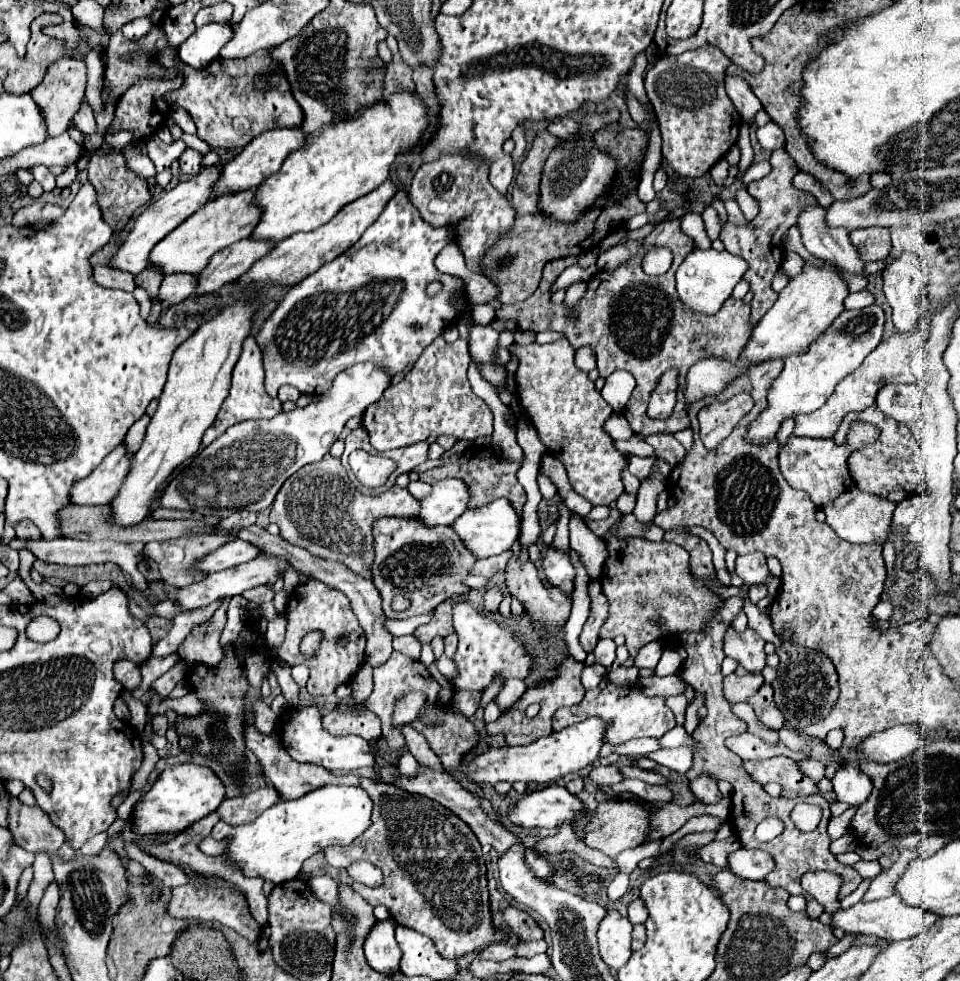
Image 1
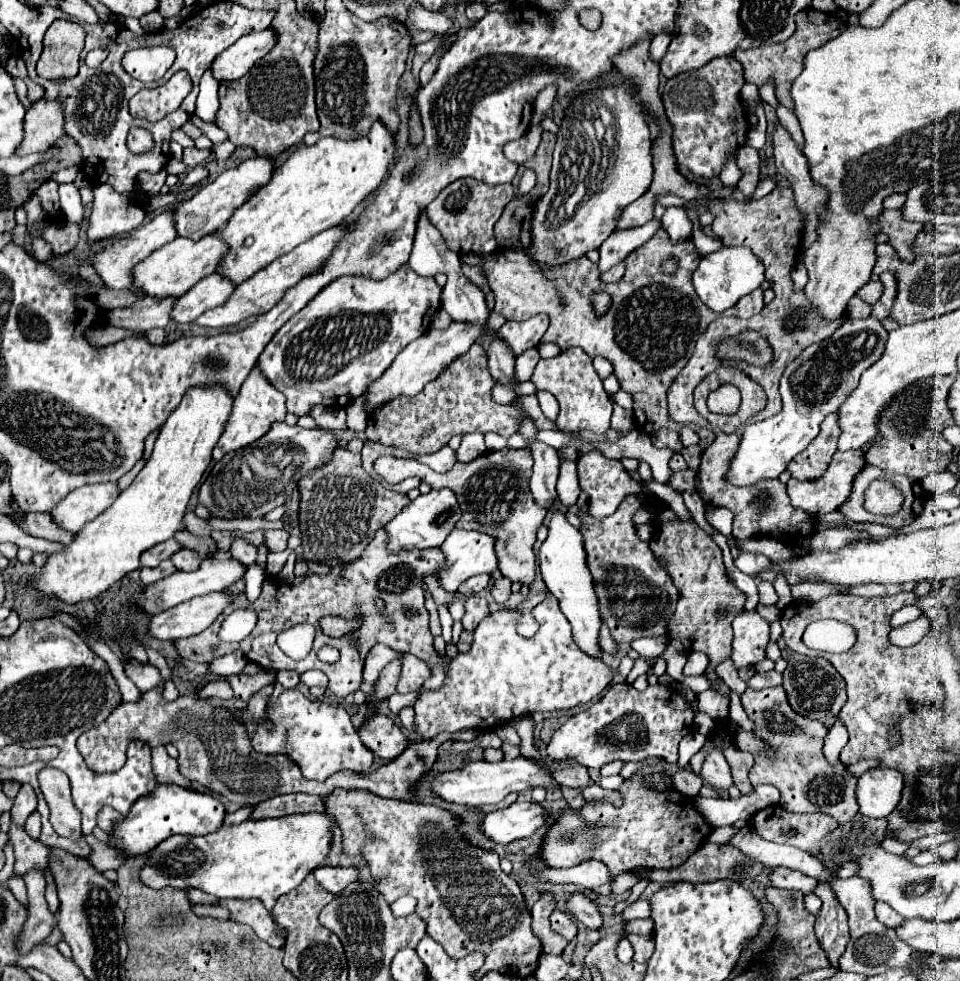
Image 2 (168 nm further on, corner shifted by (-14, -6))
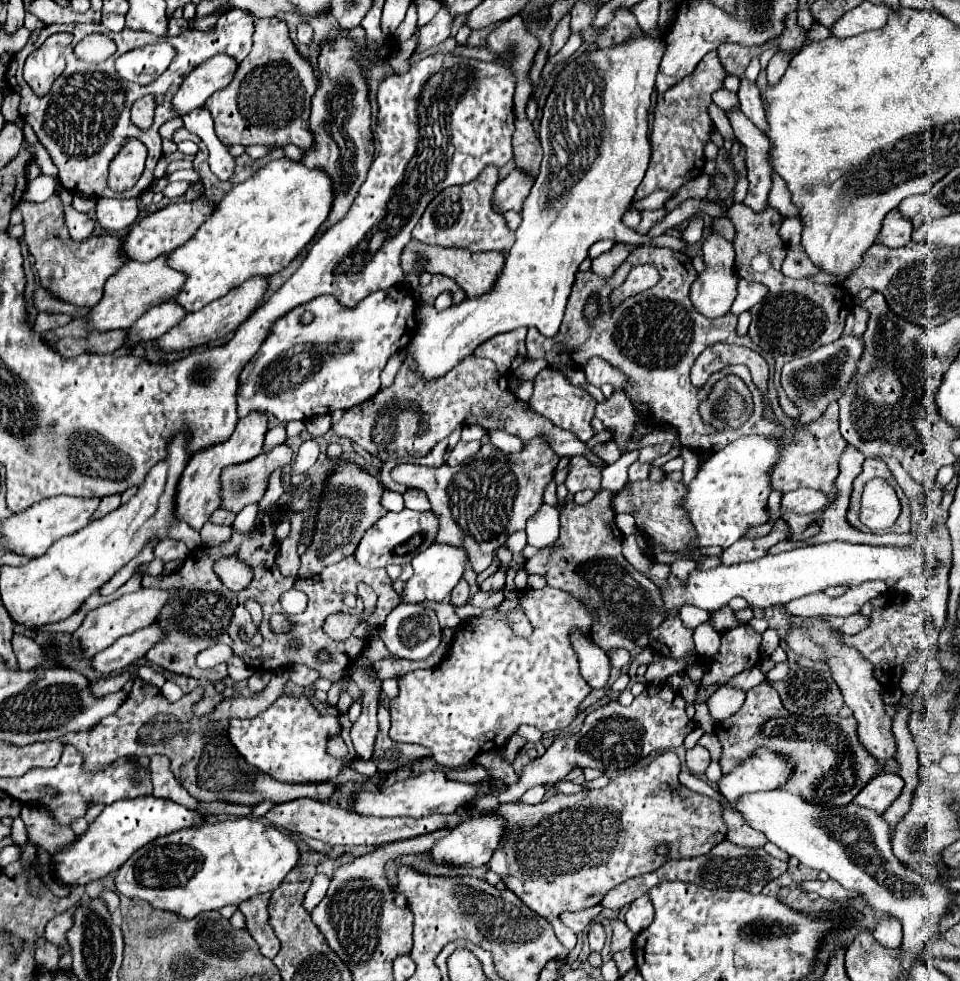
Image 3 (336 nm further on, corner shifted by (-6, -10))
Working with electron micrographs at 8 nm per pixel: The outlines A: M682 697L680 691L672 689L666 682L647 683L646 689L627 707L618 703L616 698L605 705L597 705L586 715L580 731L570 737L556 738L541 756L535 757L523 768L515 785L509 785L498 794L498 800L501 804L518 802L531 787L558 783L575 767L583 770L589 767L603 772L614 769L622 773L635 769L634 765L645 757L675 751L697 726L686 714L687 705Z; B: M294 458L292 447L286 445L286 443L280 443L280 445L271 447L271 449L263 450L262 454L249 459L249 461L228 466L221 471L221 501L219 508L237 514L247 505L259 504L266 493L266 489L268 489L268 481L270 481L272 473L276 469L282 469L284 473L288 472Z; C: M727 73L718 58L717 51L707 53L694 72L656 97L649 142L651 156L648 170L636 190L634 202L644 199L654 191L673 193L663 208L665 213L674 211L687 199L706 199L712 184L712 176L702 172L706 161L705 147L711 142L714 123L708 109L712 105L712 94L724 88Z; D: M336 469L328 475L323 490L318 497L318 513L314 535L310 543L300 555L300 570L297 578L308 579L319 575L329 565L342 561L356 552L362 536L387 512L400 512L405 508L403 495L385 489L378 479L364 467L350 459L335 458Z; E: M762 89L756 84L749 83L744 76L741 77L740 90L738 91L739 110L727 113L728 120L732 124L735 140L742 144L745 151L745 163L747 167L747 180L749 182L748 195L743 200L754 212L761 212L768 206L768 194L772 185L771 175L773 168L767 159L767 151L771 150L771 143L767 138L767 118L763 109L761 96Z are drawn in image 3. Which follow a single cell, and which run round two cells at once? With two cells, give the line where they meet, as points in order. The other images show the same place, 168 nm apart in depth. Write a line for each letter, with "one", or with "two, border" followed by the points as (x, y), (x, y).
A: one
B: one
C: two, border (701, 172), (688, 180), (673, 195)
D: two, border (384, 488), (379, 502), (387, 511)
E: two, border (738, 110), (741, 110), (766, 136)

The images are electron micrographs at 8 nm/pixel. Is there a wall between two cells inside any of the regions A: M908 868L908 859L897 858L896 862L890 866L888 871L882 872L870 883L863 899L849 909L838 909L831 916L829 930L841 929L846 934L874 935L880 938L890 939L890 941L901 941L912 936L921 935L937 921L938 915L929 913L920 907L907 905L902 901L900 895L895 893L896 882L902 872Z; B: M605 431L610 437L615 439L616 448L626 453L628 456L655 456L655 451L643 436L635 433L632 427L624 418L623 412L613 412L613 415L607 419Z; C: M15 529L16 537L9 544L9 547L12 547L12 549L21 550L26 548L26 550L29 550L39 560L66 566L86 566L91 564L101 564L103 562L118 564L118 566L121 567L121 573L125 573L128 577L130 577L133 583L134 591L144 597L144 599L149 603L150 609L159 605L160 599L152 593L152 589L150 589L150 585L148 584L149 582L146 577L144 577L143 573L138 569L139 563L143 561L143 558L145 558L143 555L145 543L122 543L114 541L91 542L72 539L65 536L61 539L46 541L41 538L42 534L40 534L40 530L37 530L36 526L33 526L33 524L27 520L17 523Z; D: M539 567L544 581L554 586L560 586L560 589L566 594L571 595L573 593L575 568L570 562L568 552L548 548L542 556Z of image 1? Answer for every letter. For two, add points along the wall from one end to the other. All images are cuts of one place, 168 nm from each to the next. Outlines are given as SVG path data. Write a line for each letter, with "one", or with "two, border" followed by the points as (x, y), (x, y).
A: two, border (894, 892), (882, 898), (861, 901)
B: two, border (643, 438), (632, 436), (626, 439), (615, 440)
C: two, border (15, 538), (22, 541), (35, 541), (41, 538)
D: one

